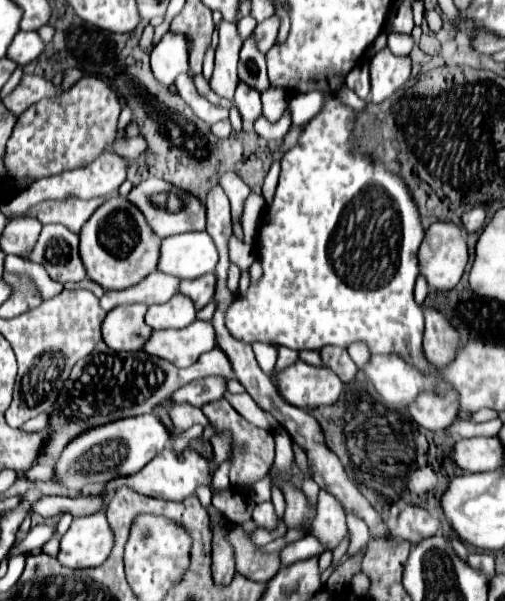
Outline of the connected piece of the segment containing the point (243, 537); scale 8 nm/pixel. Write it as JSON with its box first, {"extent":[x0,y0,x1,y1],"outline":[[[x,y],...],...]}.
{"extent":[229,519,281,583],"outline":[[[253,519],[245,523],[235,523],[235,529],[229,531],[229,541],[235,547],[235,559],[237,559],[237,571],[243,573],[251,581],[267,583],[275,573],[281,569],[281,551],[263,553],[261,547],[257,547],[249,533],[257,529],[257,523]]]}

